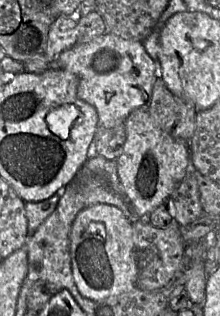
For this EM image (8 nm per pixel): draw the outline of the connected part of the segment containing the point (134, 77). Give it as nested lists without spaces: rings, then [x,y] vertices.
[[[105,33],[87,43],[77,43],[72,48],[62,52],[52,62],[45,54],[40,54],[27,60],[23,65],[24,71],[32,74],[41,74],[51,68],[59,68],[75,74],[79,81],[78,96],[96,108],[99,126],[106,128],[112,128],[125,122],[130,113],[146,107],[152,97],[153,87],[157,80],[155,63],[146,52],[142,42],[125,39],[111,33]]]

